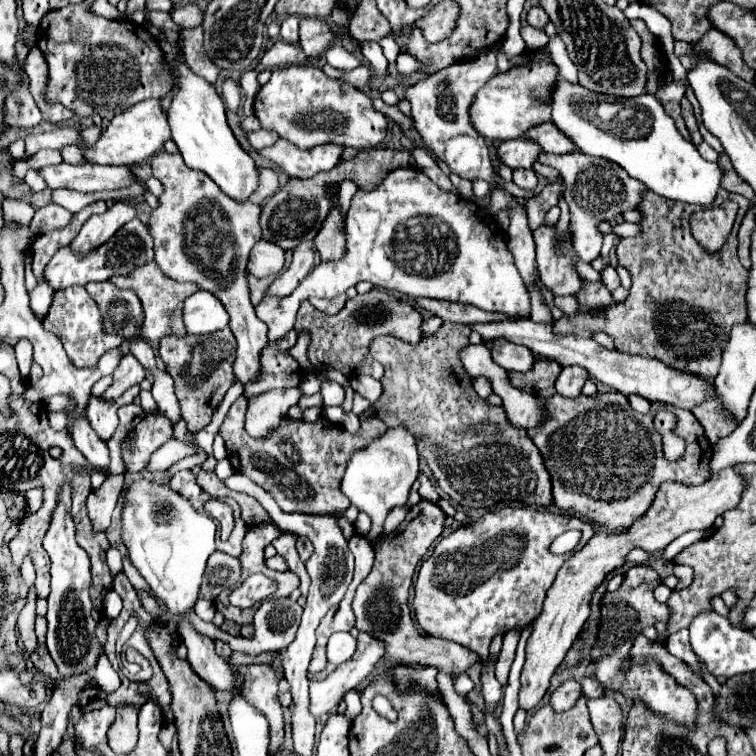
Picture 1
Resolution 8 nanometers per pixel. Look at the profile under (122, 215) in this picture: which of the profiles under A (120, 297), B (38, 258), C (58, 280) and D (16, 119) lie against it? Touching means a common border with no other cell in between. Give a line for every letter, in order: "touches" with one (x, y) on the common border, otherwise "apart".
A: apart
B: touches (86, 220)
C: touches (104, 242)
D: apart

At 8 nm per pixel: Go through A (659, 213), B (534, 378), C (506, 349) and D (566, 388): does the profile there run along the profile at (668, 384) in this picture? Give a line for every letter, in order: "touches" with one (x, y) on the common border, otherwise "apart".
A: touches (665, 364)
B: touches (551, 358)
C: touches (516, 343)
D: touches (579, 365)

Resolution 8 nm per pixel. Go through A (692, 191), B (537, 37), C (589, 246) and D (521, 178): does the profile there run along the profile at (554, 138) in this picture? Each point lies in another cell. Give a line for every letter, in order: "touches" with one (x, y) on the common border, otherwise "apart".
A: touches (564, 134)
B: apart
C: touches (559, 153)
D: apart

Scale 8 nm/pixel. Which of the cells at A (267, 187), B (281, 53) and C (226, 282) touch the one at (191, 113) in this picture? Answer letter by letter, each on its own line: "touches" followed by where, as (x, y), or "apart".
A: touches (258, 185)
B: apart
C: touches (211, 180)

